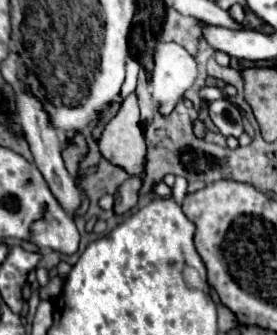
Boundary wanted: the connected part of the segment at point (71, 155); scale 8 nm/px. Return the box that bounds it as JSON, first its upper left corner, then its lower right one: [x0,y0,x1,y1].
[64,135,88,177]

